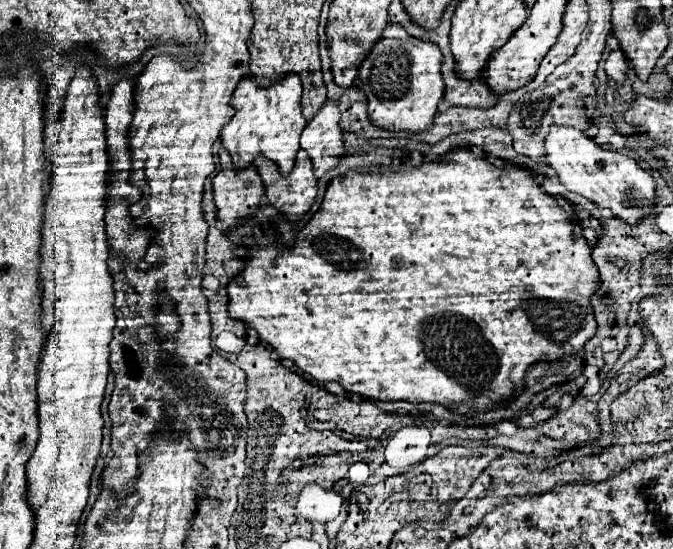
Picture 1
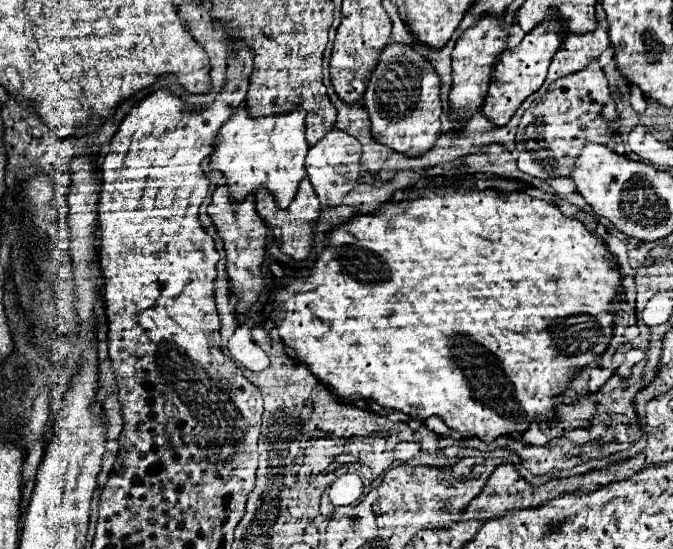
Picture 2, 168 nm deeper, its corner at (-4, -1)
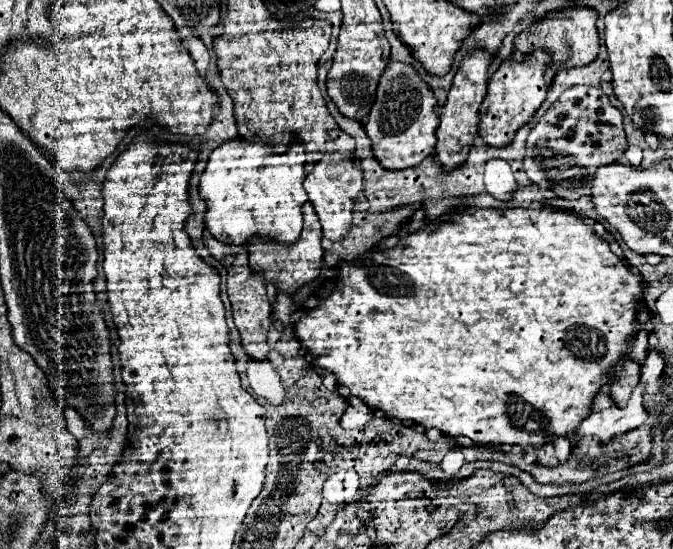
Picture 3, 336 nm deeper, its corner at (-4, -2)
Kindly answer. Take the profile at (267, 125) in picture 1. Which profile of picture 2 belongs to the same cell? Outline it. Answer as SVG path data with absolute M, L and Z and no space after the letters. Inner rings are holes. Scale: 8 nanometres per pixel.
M236 107L236 111L232 111L230 119L220 127L210 165L212 169L224 173L230 197L234 201L242 201L248 193L256 193L260 187L266 187L270 193L274 193L278 207L284 209L290 205L298 183L306 175L304 159L308 153L308 141L304 135L304 117L304 107L296 107L296 111L284 115L268 117L250 117L248 107Z

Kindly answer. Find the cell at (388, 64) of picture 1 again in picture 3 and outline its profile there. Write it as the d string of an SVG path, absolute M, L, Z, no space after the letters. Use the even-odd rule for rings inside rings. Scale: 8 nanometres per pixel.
M390 62L380 78L376 100L368 116L366 134L372 142L372 154L386 170L404 170L420 164L426 156L434 154L436 146L436 98L432 90L422 82L416 70L402 62Z

